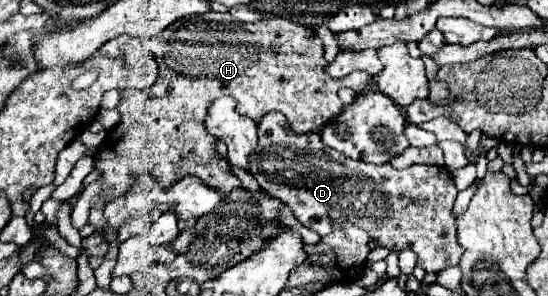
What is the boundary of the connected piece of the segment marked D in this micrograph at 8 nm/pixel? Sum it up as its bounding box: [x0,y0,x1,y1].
[252,113,462,273]

